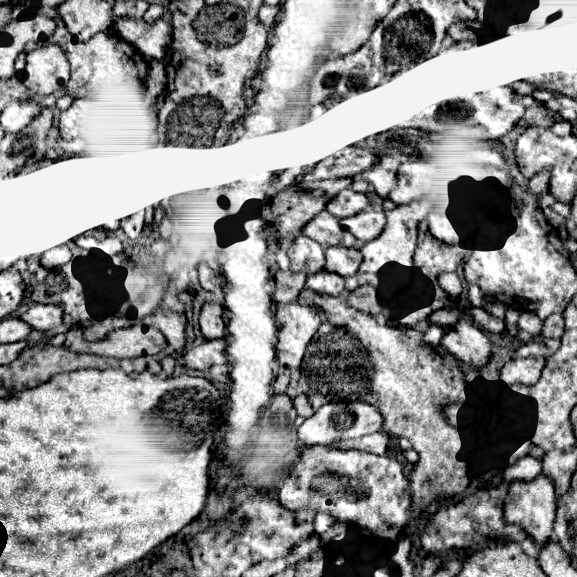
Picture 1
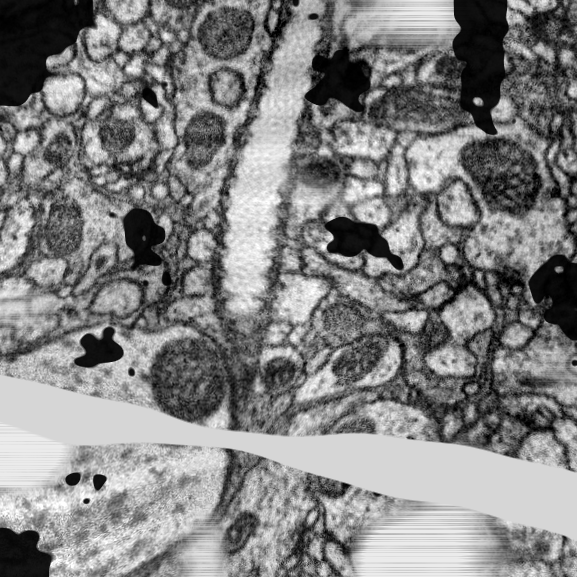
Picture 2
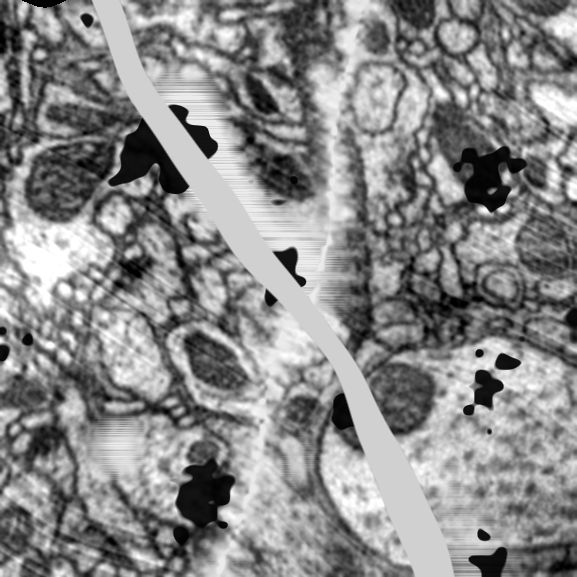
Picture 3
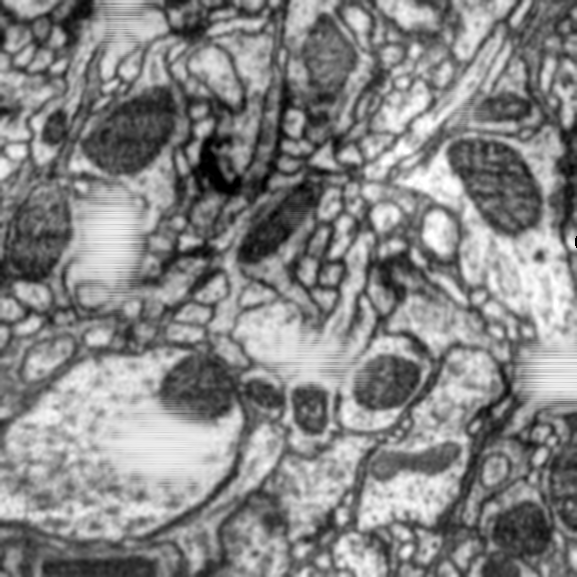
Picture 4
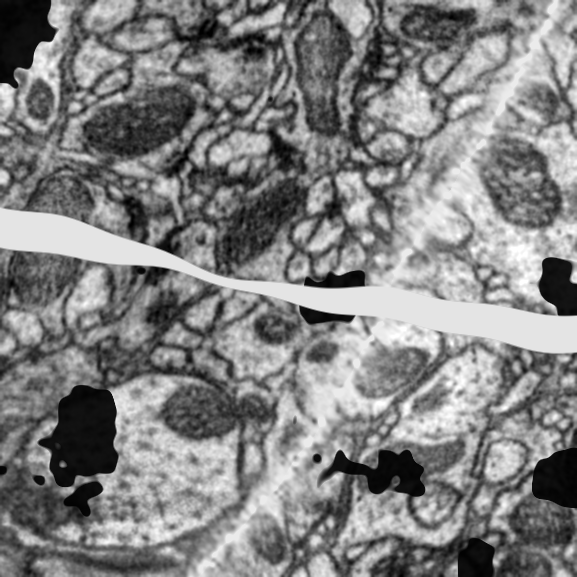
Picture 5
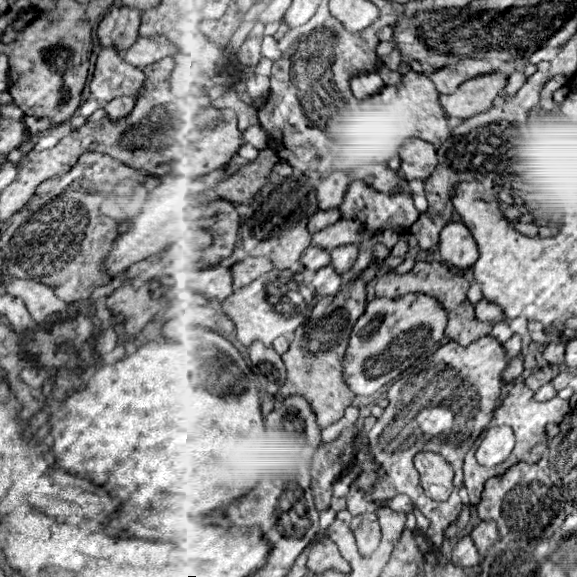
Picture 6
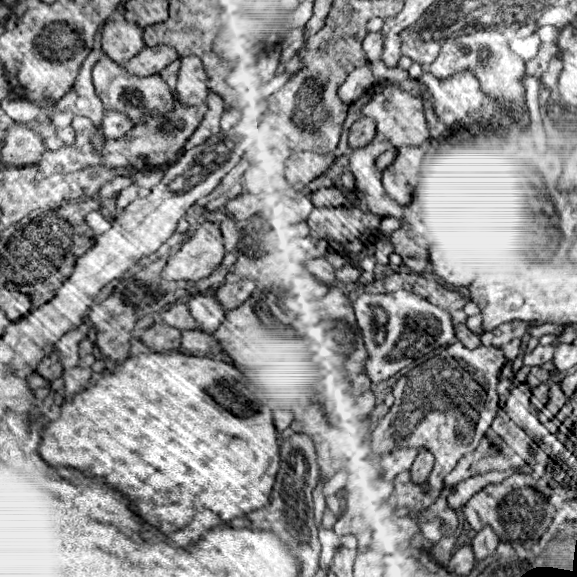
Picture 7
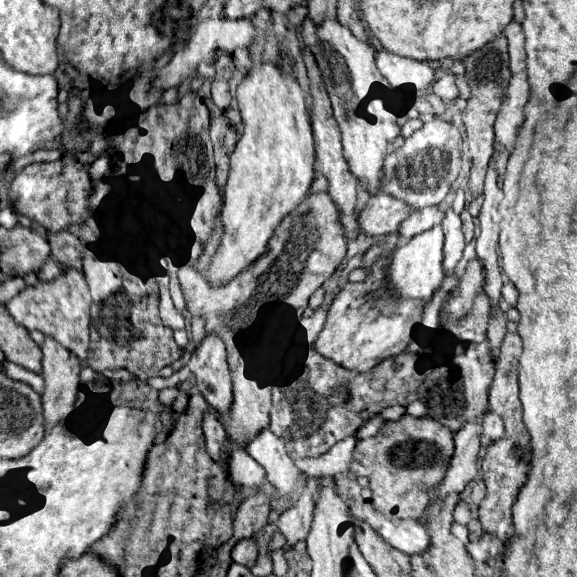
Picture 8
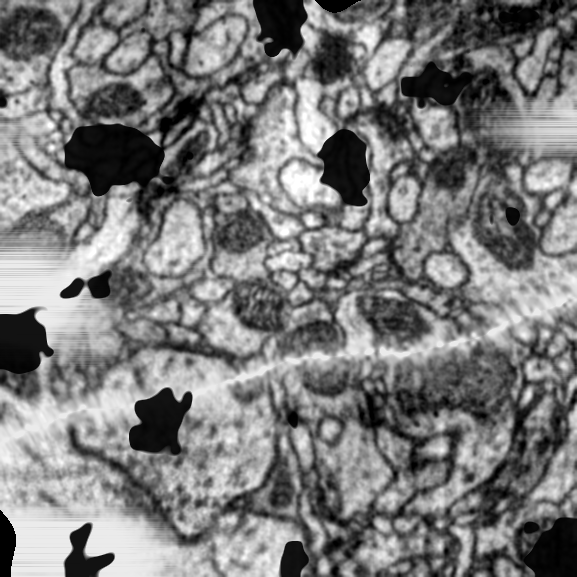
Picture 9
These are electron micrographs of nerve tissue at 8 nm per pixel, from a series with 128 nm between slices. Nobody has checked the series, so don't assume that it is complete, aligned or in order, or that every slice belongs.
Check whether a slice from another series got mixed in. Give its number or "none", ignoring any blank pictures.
8

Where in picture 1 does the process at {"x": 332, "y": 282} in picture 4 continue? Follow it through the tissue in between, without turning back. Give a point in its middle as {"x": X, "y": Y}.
{"x": 344, "y": 262}

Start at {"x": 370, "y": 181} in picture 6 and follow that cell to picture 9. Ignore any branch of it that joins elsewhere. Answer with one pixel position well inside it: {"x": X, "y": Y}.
{"x": 312, "y": 221}

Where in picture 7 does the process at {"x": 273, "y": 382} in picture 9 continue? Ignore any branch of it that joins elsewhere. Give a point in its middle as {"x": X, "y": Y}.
{"x": 284, "y": 418}

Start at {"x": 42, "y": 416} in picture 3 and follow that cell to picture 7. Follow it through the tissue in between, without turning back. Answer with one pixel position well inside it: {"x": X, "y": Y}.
{"x": 539, "y": 401}

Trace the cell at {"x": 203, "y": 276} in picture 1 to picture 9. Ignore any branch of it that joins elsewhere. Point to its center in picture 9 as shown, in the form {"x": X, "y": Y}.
{"x": 193, "y": 310}

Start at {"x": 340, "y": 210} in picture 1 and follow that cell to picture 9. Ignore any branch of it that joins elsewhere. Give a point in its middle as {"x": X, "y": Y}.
{"x": 283, "y": 227}

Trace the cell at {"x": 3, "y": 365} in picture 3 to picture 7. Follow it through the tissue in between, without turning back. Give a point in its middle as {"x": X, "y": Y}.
{"x": 542, "y": 355}

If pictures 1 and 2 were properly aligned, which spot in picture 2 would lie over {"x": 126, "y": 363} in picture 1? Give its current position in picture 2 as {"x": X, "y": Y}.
{"x": 118, "y": 319}

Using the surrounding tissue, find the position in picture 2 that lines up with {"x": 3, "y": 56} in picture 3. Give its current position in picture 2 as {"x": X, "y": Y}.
{"x": 567, "y": 29}

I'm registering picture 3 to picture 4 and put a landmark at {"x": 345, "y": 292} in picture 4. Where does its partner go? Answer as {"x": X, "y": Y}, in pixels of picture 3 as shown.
{"x": 222, "y": 281}

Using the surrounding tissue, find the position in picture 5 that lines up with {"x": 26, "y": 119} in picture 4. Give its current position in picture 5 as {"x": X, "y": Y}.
{"x": 7, "y": 114}

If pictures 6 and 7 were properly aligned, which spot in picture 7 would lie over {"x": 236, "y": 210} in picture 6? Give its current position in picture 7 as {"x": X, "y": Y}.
{"x": 230, "y": 229}

